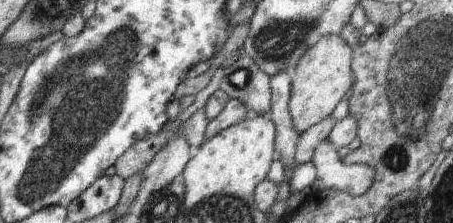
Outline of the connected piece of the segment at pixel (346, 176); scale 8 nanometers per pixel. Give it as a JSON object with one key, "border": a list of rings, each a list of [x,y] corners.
{"border":[[[328,139],[318,145],[311,160],[317,170],[317,179],[312,188],[320,191],[337,189],[352,198],[362,196],[370,188],[375,170],[372,167],[345,165],[338,156],[338,149]]]}

